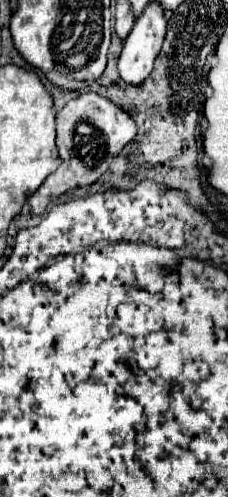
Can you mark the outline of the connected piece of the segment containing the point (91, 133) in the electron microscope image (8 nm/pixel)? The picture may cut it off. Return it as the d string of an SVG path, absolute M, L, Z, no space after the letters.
M88 92L78 94L56 114L56 146L62 158L62 164L52 172L46 182L28 198L30 212L42 214L52 198L58 198L74 188L86 188L94 184L110 166L110 160L130 142L136 140L136 124L122 108L114 106L108 98Z

